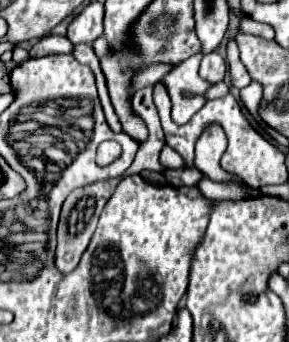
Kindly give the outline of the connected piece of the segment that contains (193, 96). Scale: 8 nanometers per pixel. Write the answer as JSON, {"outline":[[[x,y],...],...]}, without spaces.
{"outline":[[[200,54],[184,60],[168,76],[162,78],[172,98],[172,108],[194,108],[196,114],[206,104],[204,94],[212,84],[200,78],[198,66],[200,66]]]}

